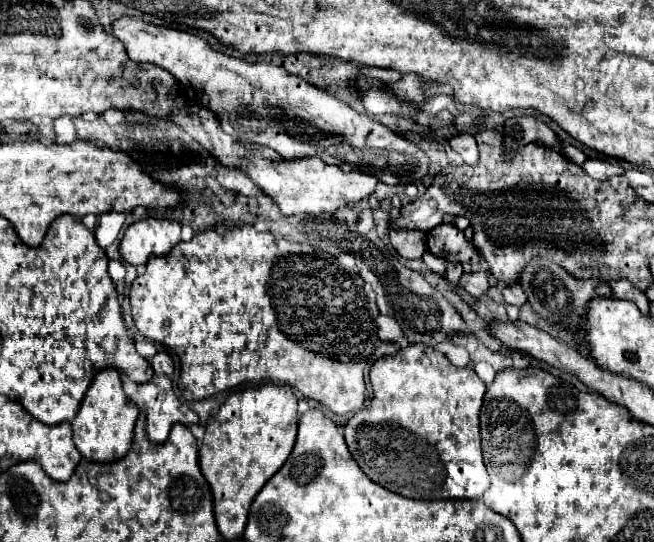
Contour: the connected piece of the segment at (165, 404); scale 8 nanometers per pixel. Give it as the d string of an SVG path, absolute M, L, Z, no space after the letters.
M159 351L153 359L149 359L149 363L153 365L155 369L155 375L149 383L143 383L143 385L135 385L135 383L129 383L127 387L127 393L129 397L135 401L135 405L145 413L145 423L147 423L147 439L151 439L153 443L163 443L171 431L171 425L173 423L181 423L181 425L193 425L199 421L197 413L193 413L189 407L185 407L173 393L171 389L171 379L169 379L169 371L167 367L173 367L173 361L169 357L167 351Z

